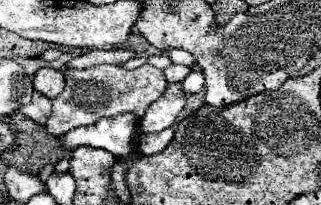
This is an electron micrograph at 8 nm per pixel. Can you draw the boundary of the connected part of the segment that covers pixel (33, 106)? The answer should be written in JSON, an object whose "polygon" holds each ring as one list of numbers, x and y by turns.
{"polygon":[[38,91,32,93,32,101,24,107,20,107,20,113,24,113,26,117,34,119,40,125,46,125,46,119,52,111,52,99,48,99,46,95,40,95]]}

